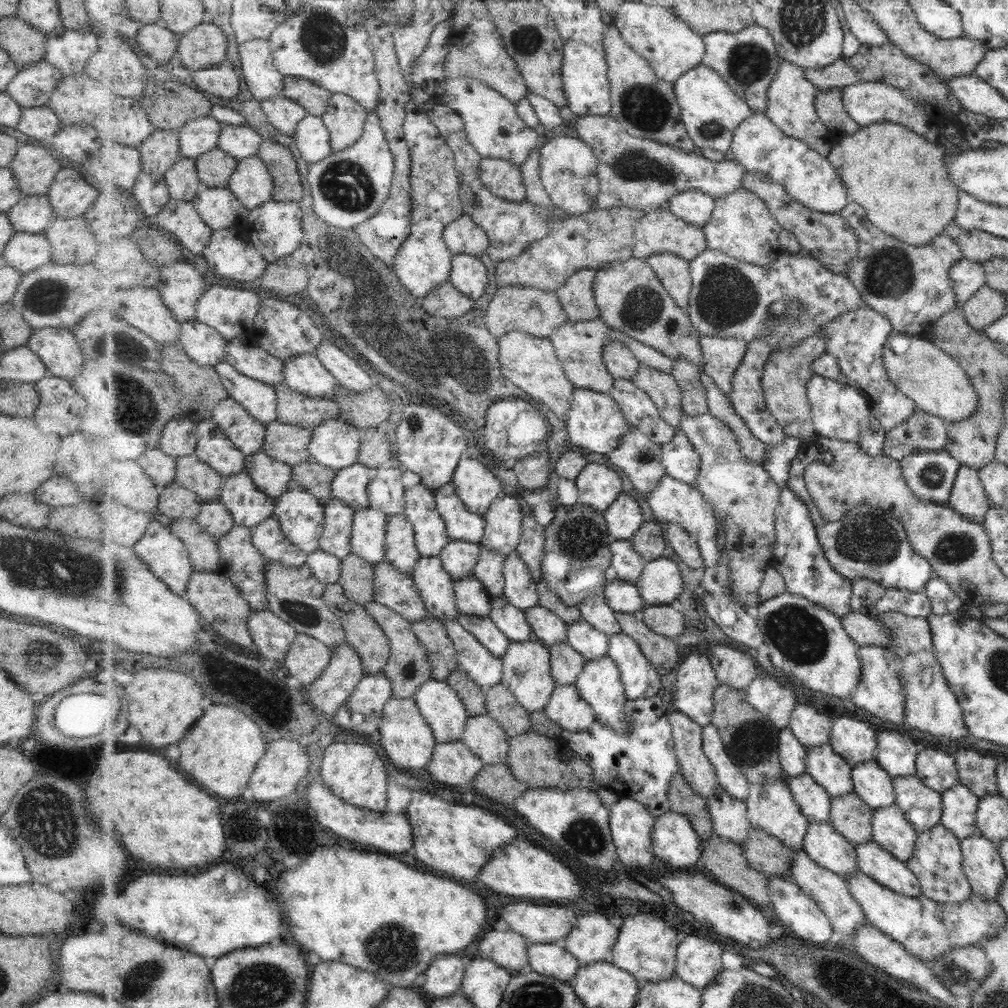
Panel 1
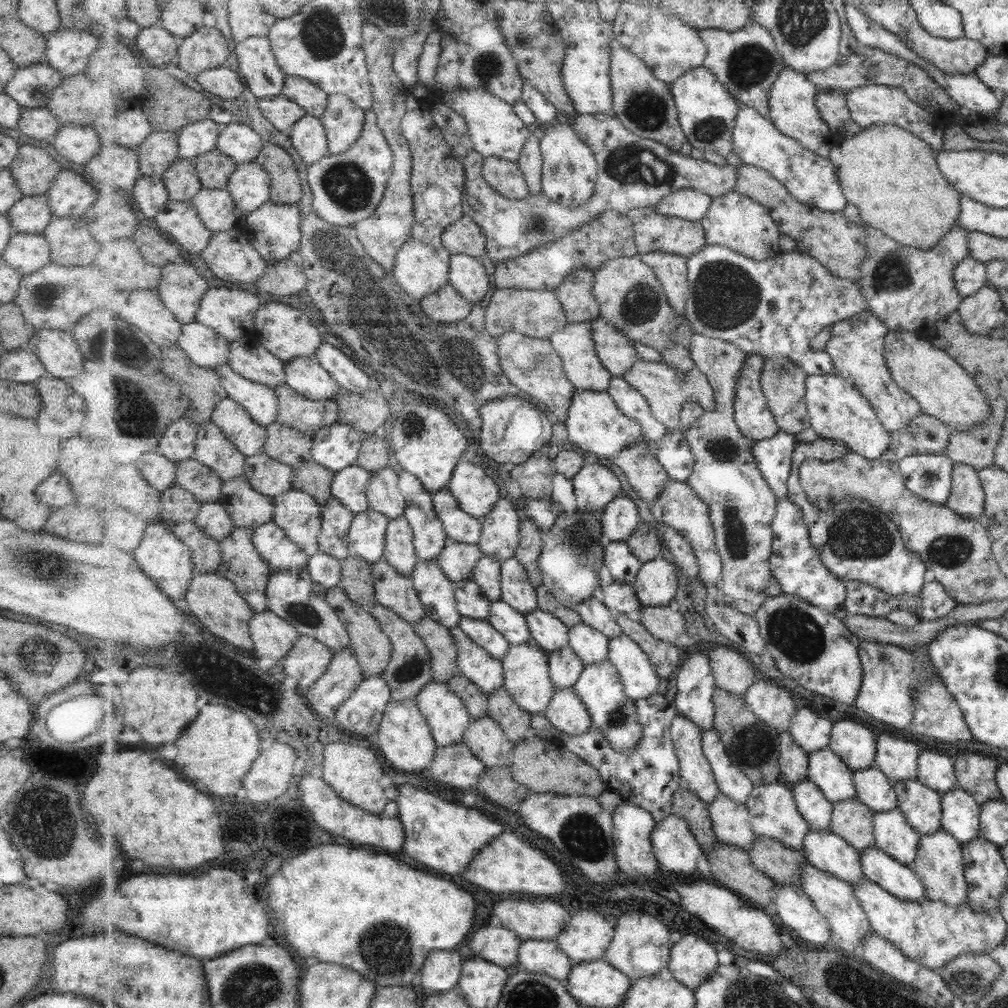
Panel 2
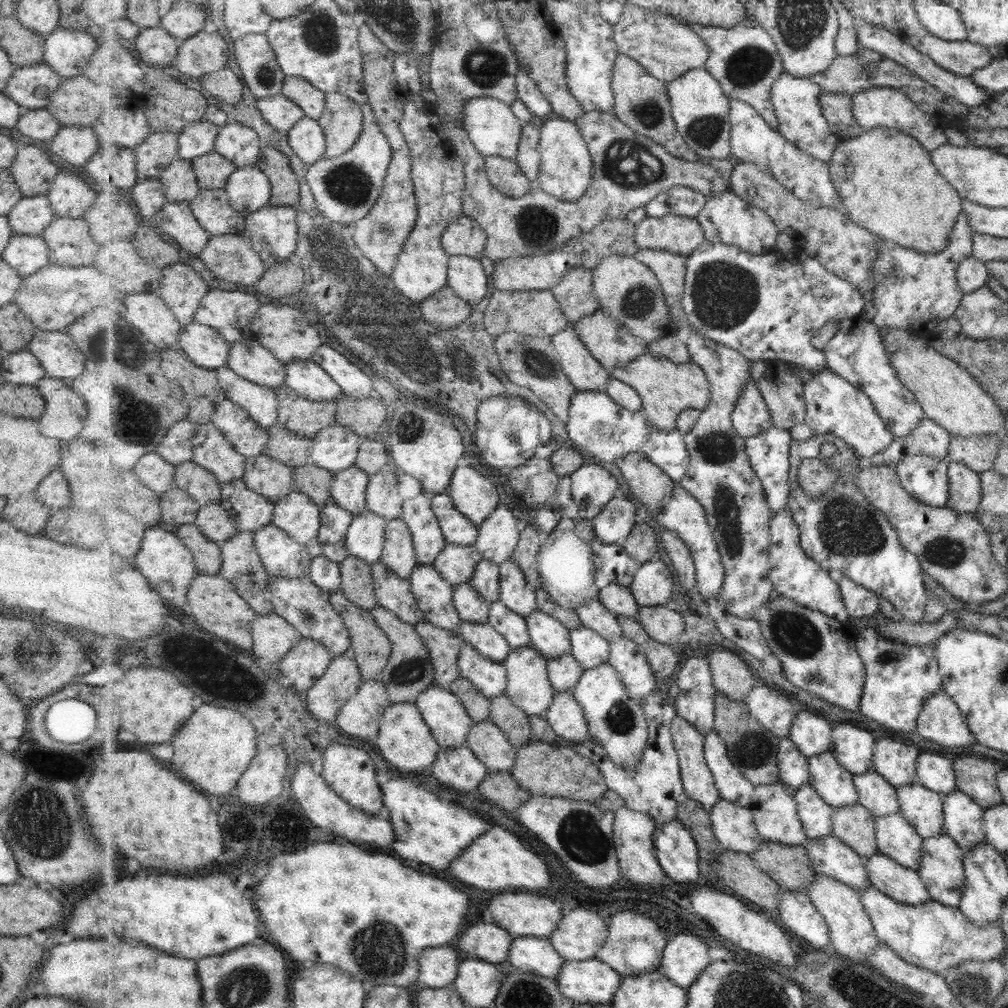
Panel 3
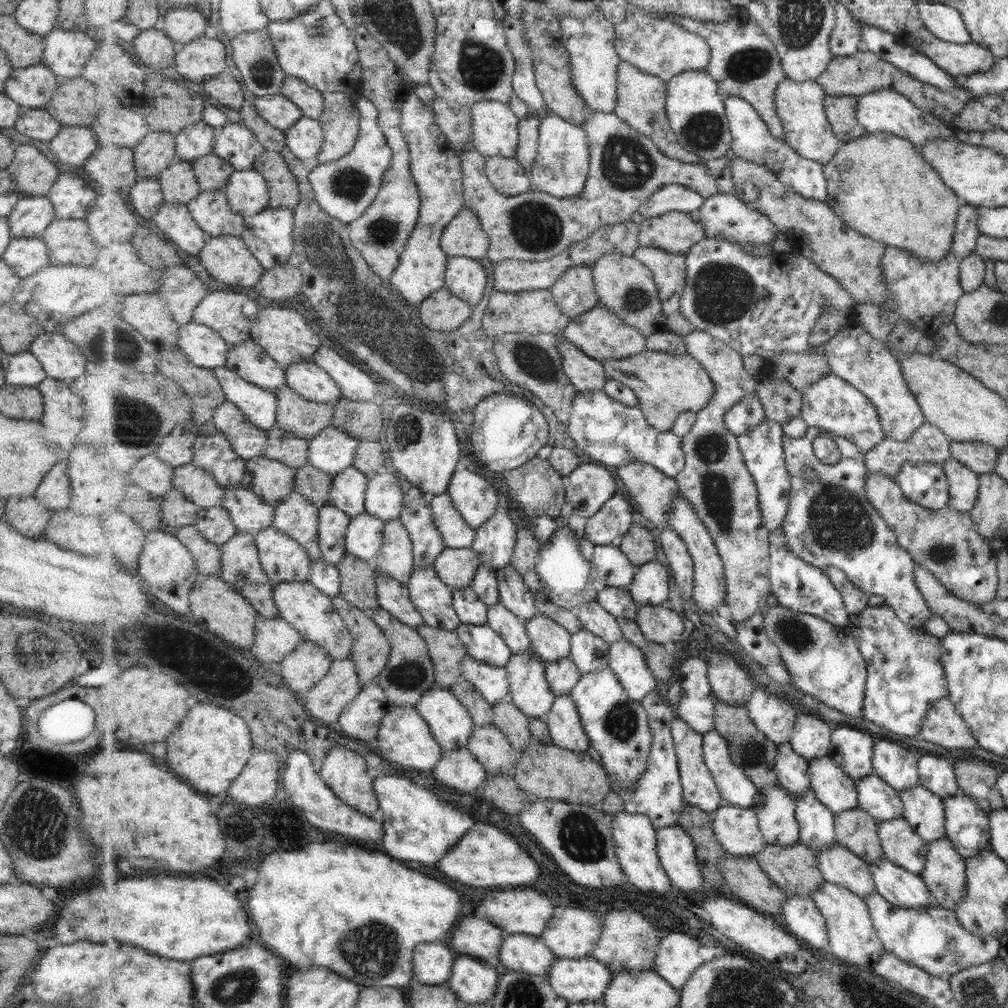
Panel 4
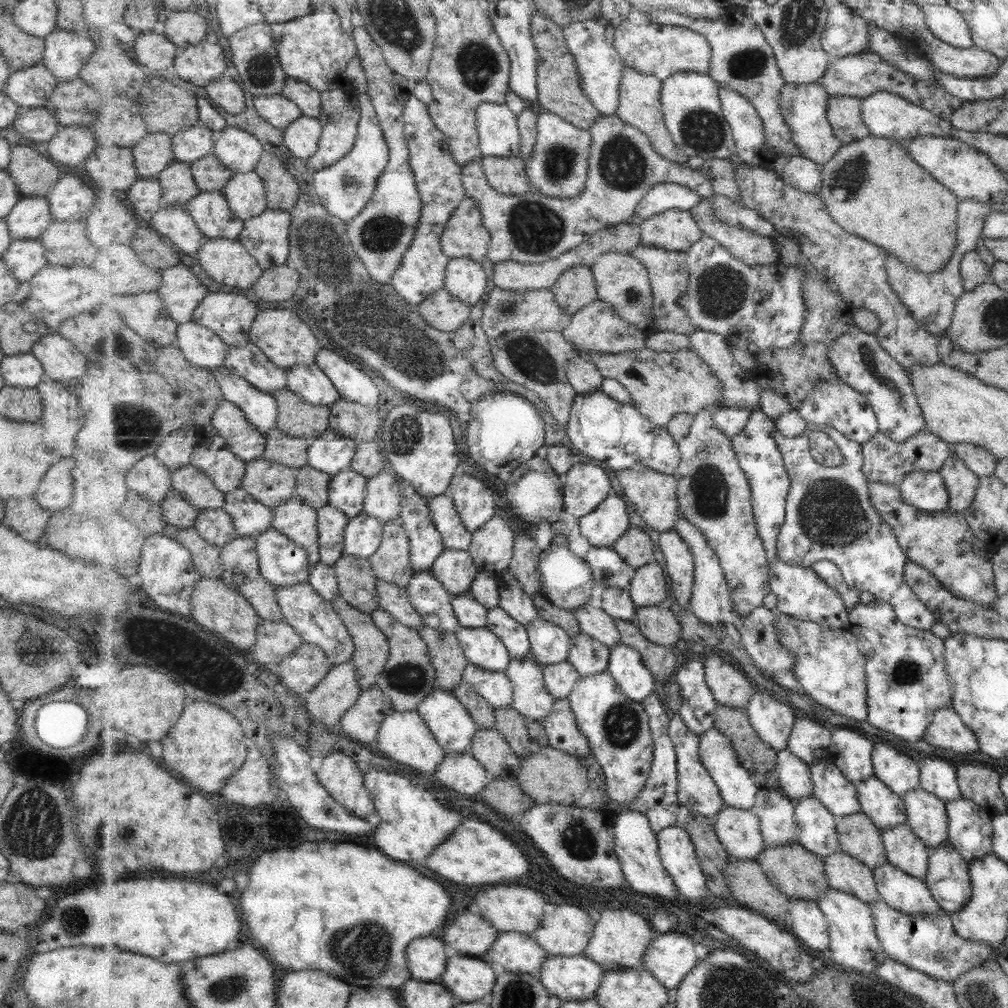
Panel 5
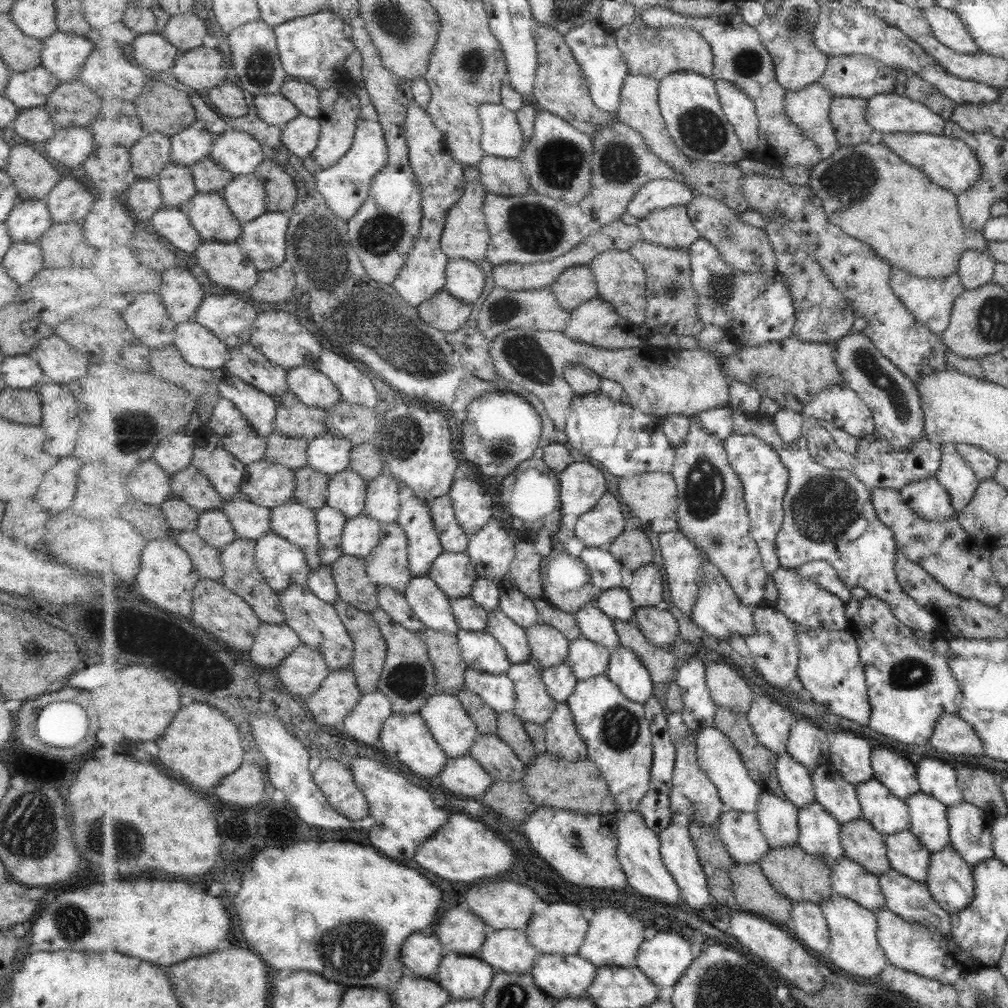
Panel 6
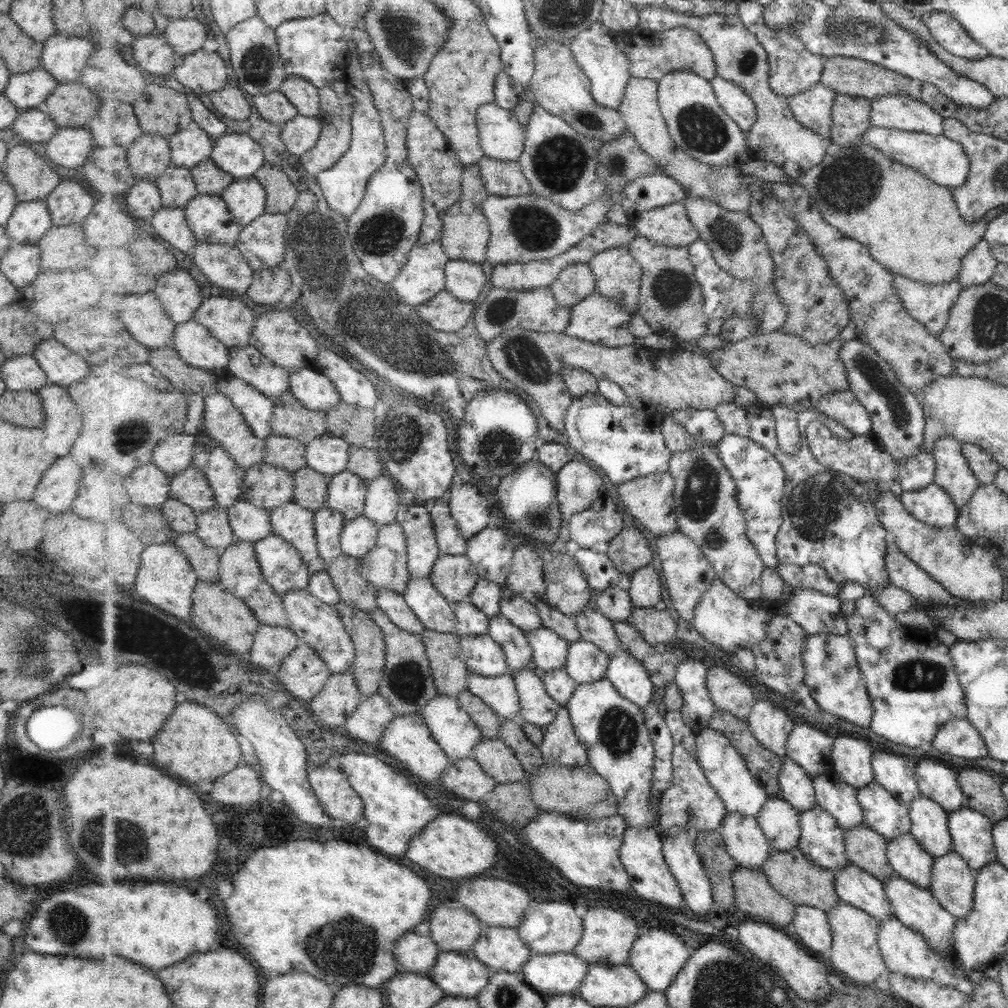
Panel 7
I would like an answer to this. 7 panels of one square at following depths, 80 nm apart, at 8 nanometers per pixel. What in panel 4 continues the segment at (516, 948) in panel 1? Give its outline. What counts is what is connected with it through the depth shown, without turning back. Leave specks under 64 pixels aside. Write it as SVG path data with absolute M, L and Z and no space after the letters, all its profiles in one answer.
M467 914L451 932L447 943L458 955L468 955L494 963L498 961L506 934L491 921Z

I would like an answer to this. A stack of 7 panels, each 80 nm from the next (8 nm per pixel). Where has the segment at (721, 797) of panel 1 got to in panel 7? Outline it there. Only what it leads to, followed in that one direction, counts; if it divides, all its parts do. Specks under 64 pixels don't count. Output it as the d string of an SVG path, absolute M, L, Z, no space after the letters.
M728 812L721 826L730 855L745 868L762 868L775 851L758 817Z

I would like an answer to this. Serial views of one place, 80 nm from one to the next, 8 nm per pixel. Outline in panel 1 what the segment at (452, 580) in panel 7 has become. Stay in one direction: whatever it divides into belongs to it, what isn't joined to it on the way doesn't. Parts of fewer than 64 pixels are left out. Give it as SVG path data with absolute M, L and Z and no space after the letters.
M451 540L442 550L440 558L446 571L455 581L472 577L475 565L482 554L482 545L461 540Z

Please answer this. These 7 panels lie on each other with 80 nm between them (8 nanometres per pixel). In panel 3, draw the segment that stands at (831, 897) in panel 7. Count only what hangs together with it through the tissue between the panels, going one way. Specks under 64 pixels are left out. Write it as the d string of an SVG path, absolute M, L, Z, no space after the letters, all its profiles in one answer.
M764 840L759 845L759 850L750 855L758 867L783 889L807 892L818 875L804 846Z

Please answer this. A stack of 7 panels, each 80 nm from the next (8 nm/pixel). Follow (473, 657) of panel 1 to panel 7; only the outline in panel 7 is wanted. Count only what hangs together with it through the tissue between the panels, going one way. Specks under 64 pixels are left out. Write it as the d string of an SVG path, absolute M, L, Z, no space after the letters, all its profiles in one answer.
M470 674L468 689L479 695L503 720L521 720L519 691L511 674L498 677Z

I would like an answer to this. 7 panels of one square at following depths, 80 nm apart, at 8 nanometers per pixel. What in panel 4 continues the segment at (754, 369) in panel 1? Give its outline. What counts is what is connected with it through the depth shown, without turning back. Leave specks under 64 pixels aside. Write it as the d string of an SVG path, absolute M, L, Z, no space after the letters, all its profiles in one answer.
M757 394L745 399L739 405L733 406L725 415L727 428L735 435L747 434L752 428L767 419L766 410Z

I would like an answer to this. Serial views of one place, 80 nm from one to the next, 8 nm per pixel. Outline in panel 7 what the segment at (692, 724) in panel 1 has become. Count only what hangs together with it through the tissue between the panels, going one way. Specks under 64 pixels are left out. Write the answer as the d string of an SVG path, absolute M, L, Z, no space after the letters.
M667 711L665 715L670 727L674 744L674 786L663 794L663 802L659 814L658 832L679 826L687 830L720 830L728 810L726 804L718 796L715 787L711 786L703 767L699 765L697 756L696 733L684 722L682 712Z

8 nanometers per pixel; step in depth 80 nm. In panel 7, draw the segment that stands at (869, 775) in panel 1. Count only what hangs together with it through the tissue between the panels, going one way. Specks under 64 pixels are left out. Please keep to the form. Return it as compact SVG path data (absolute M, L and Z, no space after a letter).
M877 781L858 790L858 800L864 810L864 822L888 841L910 832L908 807L895 801Z

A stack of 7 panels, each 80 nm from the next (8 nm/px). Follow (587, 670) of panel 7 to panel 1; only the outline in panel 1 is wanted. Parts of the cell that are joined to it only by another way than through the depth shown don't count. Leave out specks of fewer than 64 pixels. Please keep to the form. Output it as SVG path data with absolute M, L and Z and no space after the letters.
M584 619L568 625L567 641L588 660L608 656L610 635L597 630Z

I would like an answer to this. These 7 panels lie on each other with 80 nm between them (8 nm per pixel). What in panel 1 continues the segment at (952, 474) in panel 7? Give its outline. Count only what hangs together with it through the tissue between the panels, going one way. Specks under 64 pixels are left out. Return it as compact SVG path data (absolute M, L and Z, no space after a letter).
M959 465L949 500L945 505L959 511L969 522L980 524L983 521L989 506L976 470Z

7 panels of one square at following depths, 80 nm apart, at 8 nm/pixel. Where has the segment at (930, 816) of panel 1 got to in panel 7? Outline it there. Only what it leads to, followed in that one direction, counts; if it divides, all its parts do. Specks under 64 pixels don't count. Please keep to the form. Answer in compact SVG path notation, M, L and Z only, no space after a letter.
M923 797L913 798L909 803L910 834L920 843L920 846L933 858L949 853L952 842L945 824L945 809L933 799Z

